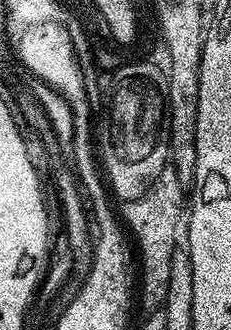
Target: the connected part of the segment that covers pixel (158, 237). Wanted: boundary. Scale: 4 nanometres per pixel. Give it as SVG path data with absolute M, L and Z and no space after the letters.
M168 167L161 171L161 175L157 175L147 192L137 199L122 202L121 208L122 224L131 228L130 236L135 236L134 248L139 248L139 265L143 268L144 310L158 310L169 291L169 263L173 259L173 251L177 248L175 228L178 225L180 228L185 217L185 186L177 179L177 171Z

